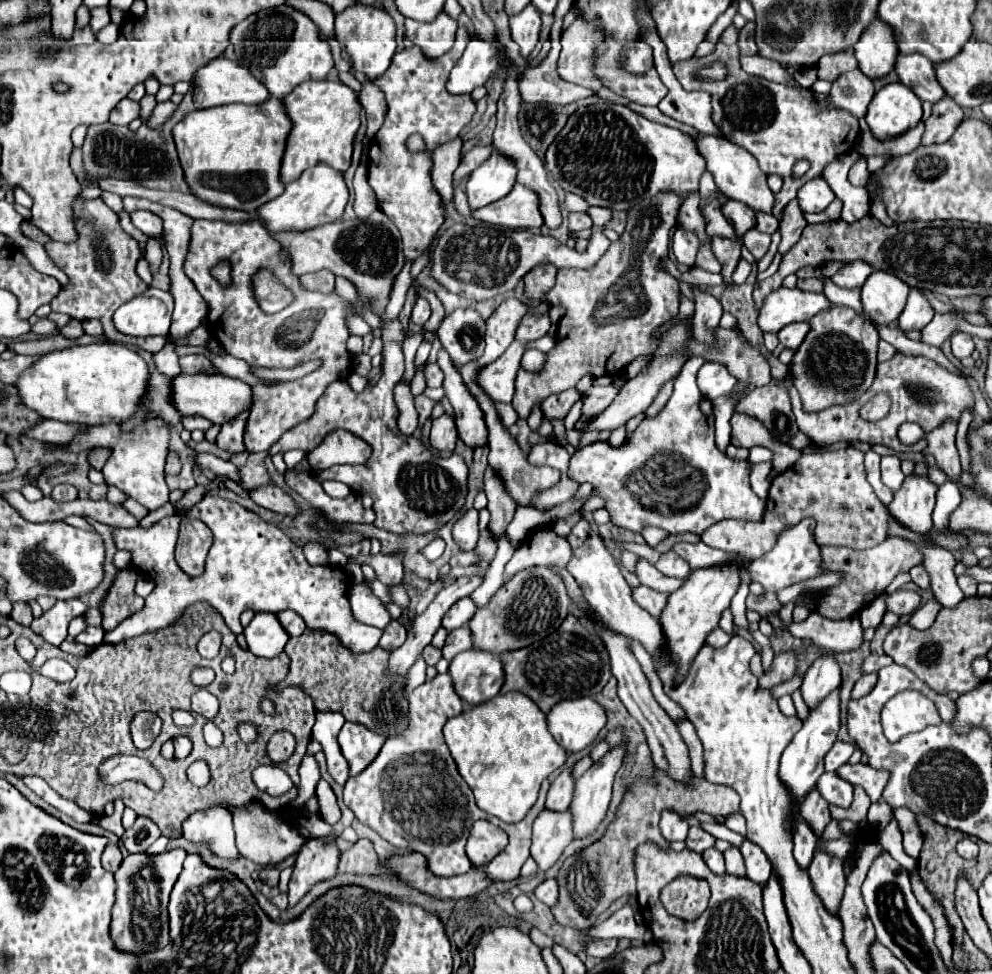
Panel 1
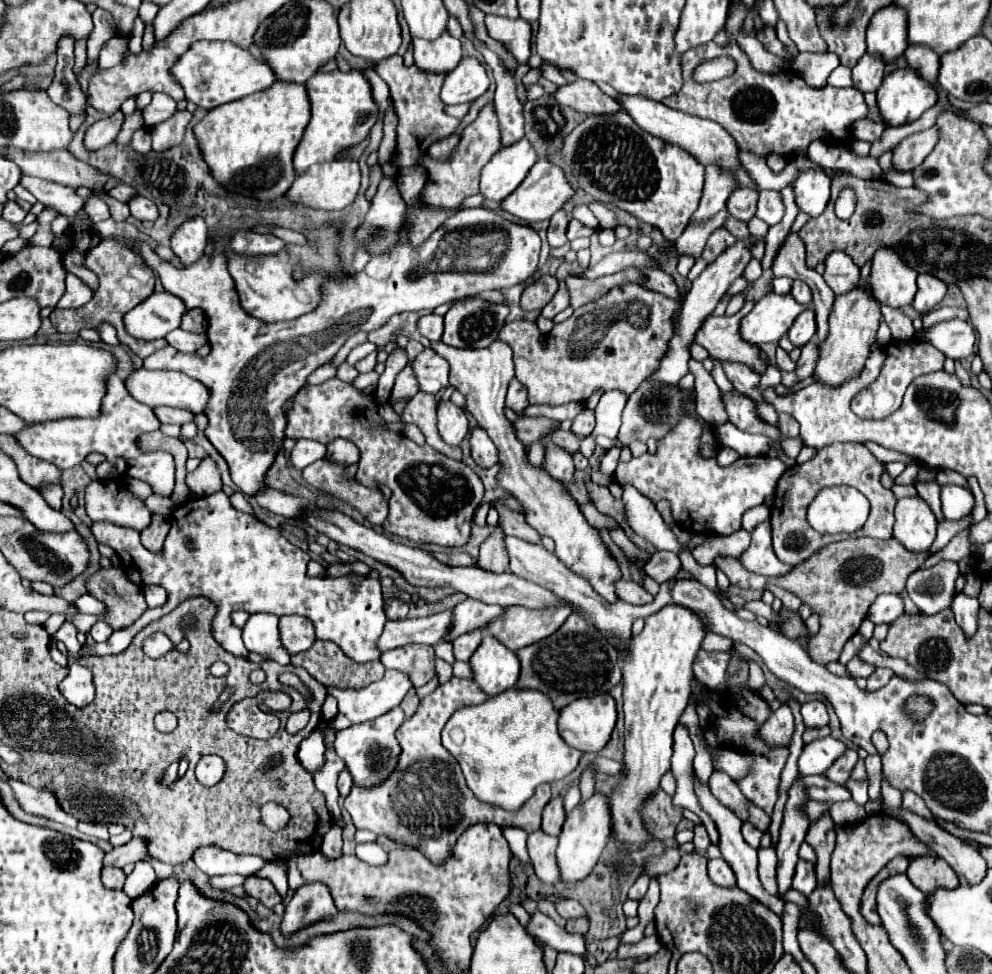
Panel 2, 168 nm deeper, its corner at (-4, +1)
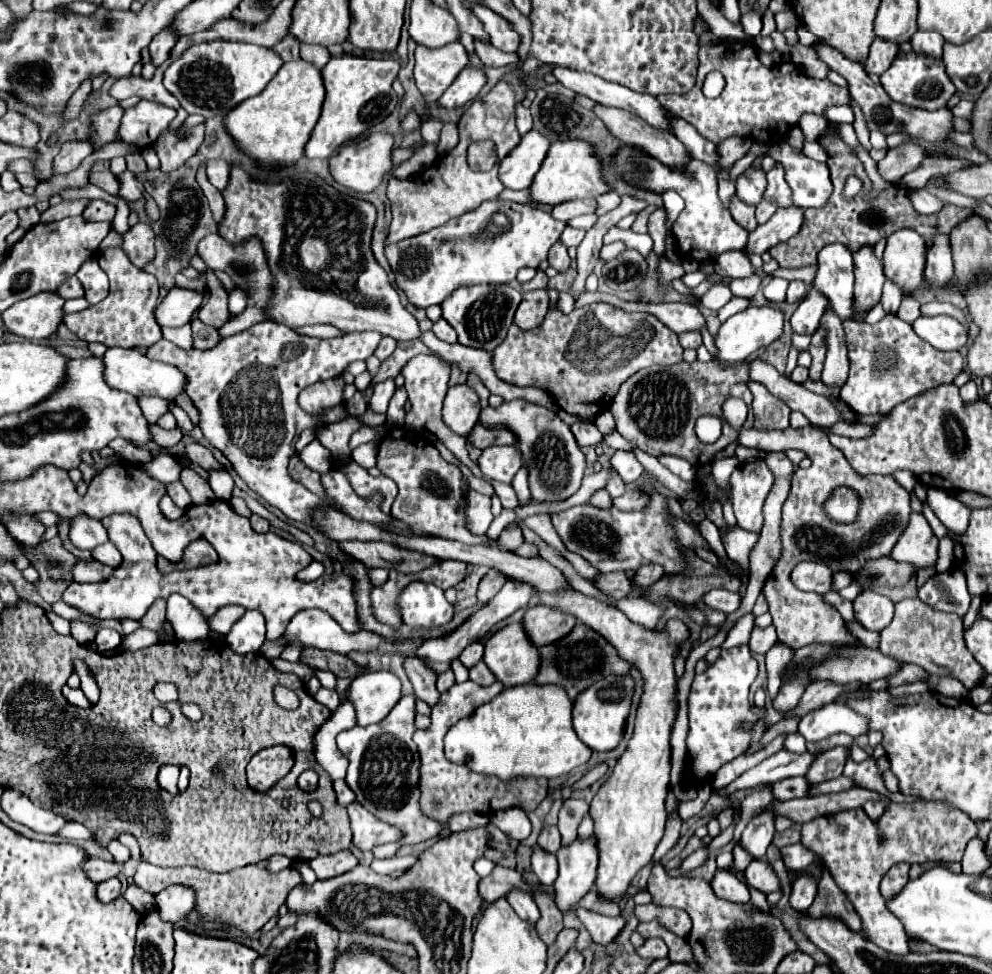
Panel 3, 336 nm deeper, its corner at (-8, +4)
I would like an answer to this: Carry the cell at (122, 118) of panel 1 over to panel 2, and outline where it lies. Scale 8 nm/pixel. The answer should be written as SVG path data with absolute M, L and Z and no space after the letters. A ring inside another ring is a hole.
M116 111L114 115L102 119L102 121L96 121L88 131L86 131L86 147L90 151L94 149L100 149L112 141L116 141L120 129L122 129L122 123L124 123L124 113L122 111Z

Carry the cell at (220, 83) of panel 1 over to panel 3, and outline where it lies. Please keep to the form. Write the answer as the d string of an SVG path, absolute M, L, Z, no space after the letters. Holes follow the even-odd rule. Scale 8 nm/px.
M226 40L192 44L174 64L168 66L164 72L164 86L178 98L188 114L200 114L208 120L212 116L226 116L242 100L260 94L282 64L282 58L272 48L258 44Z

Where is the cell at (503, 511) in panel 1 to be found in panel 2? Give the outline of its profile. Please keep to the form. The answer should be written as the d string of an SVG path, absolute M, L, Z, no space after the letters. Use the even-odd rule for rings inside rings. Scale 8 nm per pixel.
M500 525L494 527L494 531L484 539L480 545L480 555L478 555L478 565L486 571L502 573L508 571L508 557L506 557L506 535Z

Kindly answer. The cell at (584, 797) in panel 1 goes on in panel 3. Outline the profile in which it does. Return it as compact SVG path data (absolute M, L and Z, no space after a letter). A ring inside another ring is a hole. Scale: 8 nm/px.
M576 840L558 850L560 874L554 882L554 902L562 914L574 912L578 902L592 890L598 866L596 840Z

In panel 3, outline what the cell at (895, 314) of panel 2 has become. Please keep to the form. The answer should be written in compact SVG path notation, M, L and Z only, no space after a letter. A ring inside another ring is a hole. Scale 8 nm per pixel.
M886 280L884 282L884 290L882 290L882 306L884 306L884 310L890 314L890 312L898 312L898 306L900 306L900 302L902 302L902 298L904 298L904 292L900 290L900 286L894 286L894 282L890 282L890 280Z

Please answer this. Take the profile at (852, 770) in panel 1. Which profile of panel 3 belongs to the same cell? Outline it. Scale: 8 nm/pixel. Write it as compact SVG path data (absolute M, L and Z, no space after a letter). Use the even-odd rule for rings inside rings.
M832 748L828 752L822 752L814 758L810 764L810 770L806 772L806 780L812 784L838 778L842 774L846 762L846 748Z

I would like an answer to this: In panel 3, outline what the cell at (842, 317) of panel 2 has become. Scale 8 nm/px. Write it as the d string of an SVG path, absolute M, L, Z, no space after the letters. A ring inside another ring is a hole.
M862 246L862 250L854 252L854 274L856 274L856 286L854 286L854 320L862 322L862 316L880 302L882 284L886 280L882 262L874 256L874 246Z

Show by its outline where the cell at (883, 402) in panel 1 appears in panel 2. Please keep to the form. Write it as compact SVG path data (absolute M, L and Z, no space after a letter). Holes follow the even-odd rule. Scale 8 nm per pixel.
M916 339L894 341L886 347L886 353L888 353L888 357L886 357L886 363L884 363L878 379L868 389L858 393L852 401L852 411L862 419L884 419L884 417L888 417L890 413L894 413L900 407L904 391L912 383L914 377L938 371L944 365L944 353L938 353L938 349L934 349L932 345L920 343Z

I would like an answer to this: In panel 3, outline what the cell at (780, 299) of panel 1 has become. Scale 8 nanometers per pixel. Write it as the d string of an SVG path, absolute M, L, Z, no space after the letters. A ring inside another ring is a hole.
M748 306L744 312L728 318L720 326L720 330L718 330L716 338L714 338L714 344L718 348L716 360L720 364L722 362L744 362L760 346L766 346L766 344L772 344L774 340L778 340L780 334L782 334L782 324L784 324L784 314L778 308L772 308L772 306L762 306L762 308Z

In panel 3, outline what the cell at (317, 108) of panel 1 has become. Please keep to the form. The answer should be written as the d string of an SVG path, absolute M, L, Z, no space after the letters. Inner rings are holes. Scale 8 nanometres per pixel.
M352 54L332 56L330 62L322 68L326 100L318 124L312 130L310 142L306 144L308 158L330 158L334 148L340 148L344 142L358 138L368 128L382 122L388 114L394 112L400 98L392 90L392 82L400 72L400 62L392 58L360 58Z

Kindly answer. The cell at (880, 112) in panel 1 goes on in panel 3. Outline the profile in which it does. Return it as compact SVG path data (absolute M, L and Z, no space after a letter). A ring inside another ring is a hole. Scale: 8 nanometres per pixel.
M916 52L900 54L892 62L892 66L886 70L886 74L880 76L880 84L894 102L914 106L914 108L924 108L924 110L938 110L946 106L956 92L954 84L950 82L944 70L944 62L938 58L930 58L926 54L916 54Z

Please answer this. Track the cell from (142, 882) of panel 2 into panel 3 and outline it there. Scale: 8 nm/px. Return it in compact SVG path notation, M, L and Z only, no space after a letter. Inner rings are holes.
M134 884L134 886L128 886L128 890L124 892L124 898L126 898L126 900L130 902L130 906L132 906L138 914L142 914L142 916L146 916L146 914L150 914L152 910L156 910L154 896L148 894L146 890L138 888L136 884Z

